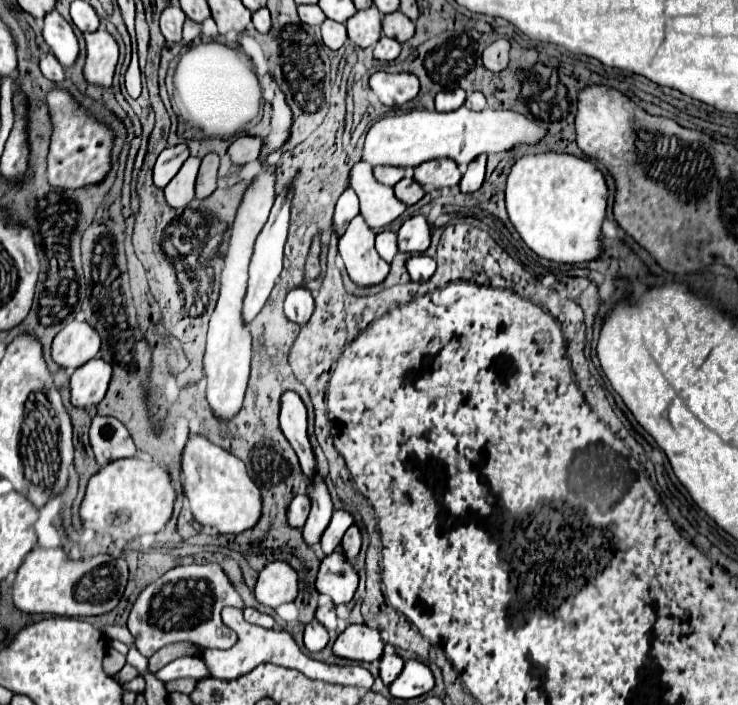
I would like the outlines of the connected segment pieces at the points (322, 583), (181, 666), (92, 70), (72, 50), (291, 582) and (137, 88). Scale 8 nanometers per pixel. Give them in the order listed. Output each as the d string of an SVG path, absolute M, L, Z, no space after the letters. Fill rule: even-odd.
M337 548L331 556L321 560L315 588L319 594L329 596L333 604L339 606L351 602L357 590L357 582L359 582L357 572L351 568L351 564L343 558L341 550Z
M177 658L173 662L169 662L167 666L163 666L159 672L155 672L155 676L163 682L167 680L177 680L177 678L195 678L201 680L205 676L209 676L205 664L199 658Z
M103 26L91 34L83 34L83 40L87 48L85 66L83 66L85 82L93 86L109 88L113 82L113 70L119 58L117 42L113 40L111 34L105 32Z
M57 10L47 12L43 20L43 38L63 66L71 66L75 62L79 52L77 36L73 32L73 26L65 18L61 18Z
M287 562L267 564L257 578L255 598L263 606L277 608L285 602L293 602L297 596L297 572Z
M133 56L127 72L125 72L125 88L129 92L131 98L137 98L139 92L141 92L141 72L139 72L139 66L137 66L137 58Z

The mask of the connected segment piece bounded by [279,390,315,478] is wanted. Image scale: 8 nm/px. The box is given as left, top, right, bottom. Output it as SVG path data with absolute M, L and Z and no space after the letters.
M287 390L279 402L279 422L285 438L291 442L293 450L299 456L303 472L311 478L315 474L315 454L307 440L307 410L299 394Z

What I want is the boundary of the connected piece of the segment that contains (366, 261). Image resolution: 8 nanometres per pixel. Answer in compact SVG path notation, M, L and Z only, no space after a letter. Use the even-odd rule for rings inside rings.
M355 216L339 240L339 254L345 262L349 278L361 286L377 286L389 274L389 264L379 258L375 252L375 232L363 222L361 216Z

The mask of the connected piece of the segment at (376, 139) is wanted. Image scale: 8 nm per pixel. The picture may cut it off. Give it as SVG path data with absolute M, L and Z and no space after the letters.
M465 106L453 112L427 112L411 110L405 114L383 116L367 132L361 162L371 166L397 166L415 168L427 160L451 158L455 164L469 164L477 156L493 156L499 152L509 152L517 146L535 146L547 138L547 128L525 118L513 110L491 110L471 112Z

